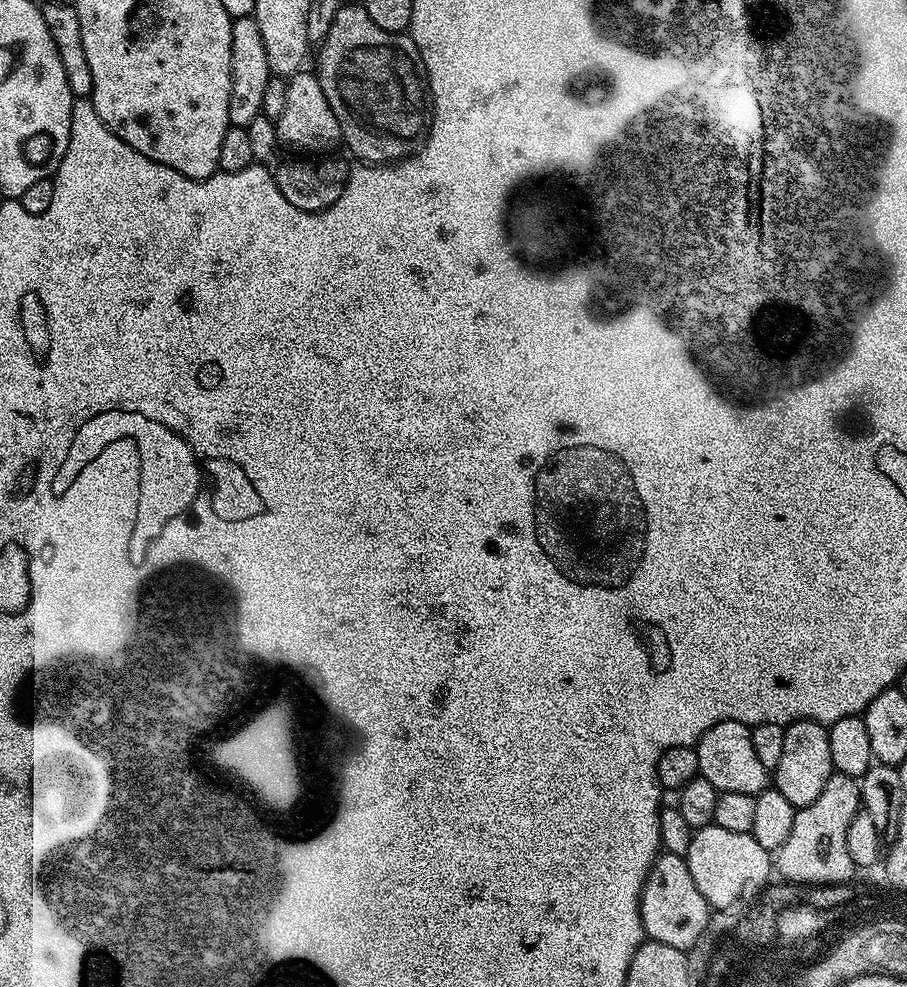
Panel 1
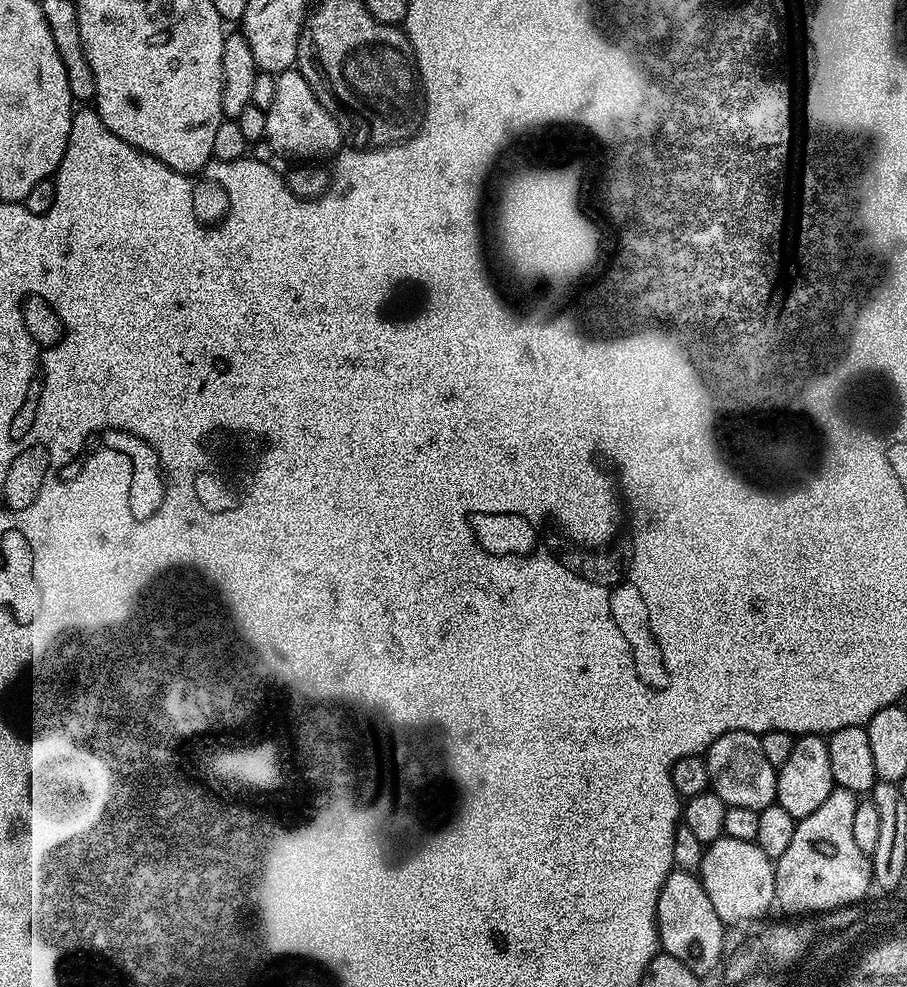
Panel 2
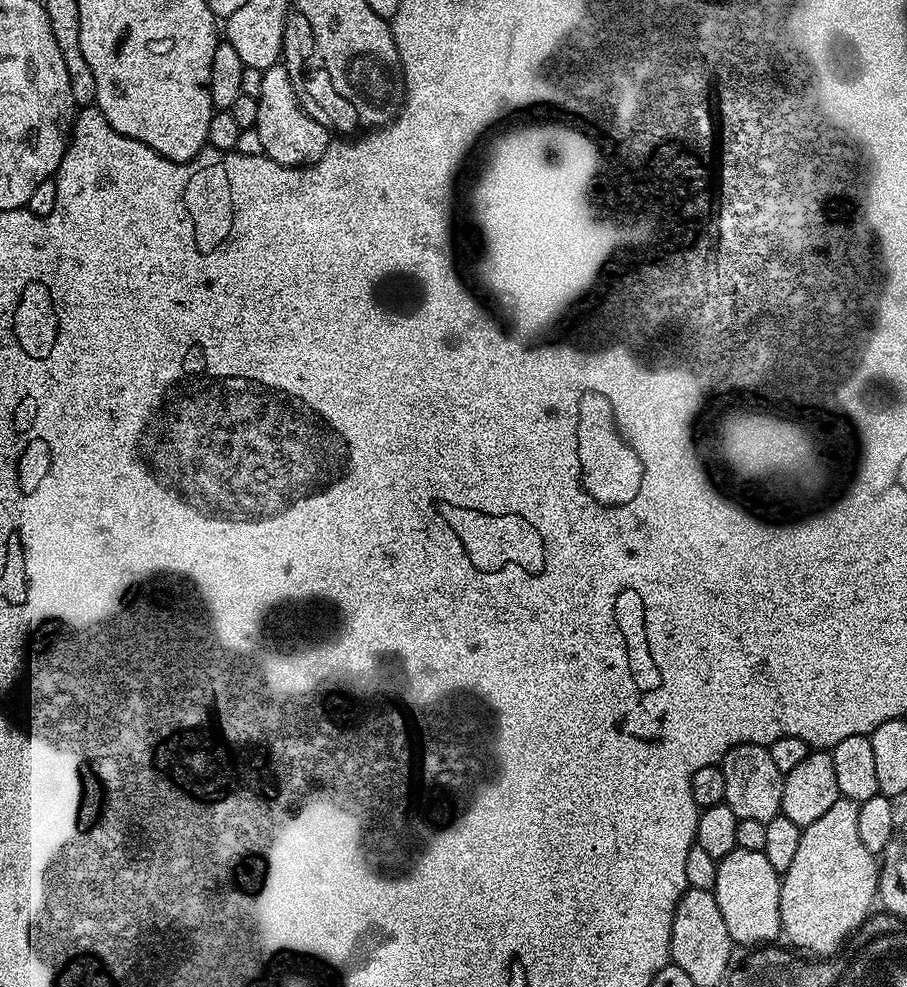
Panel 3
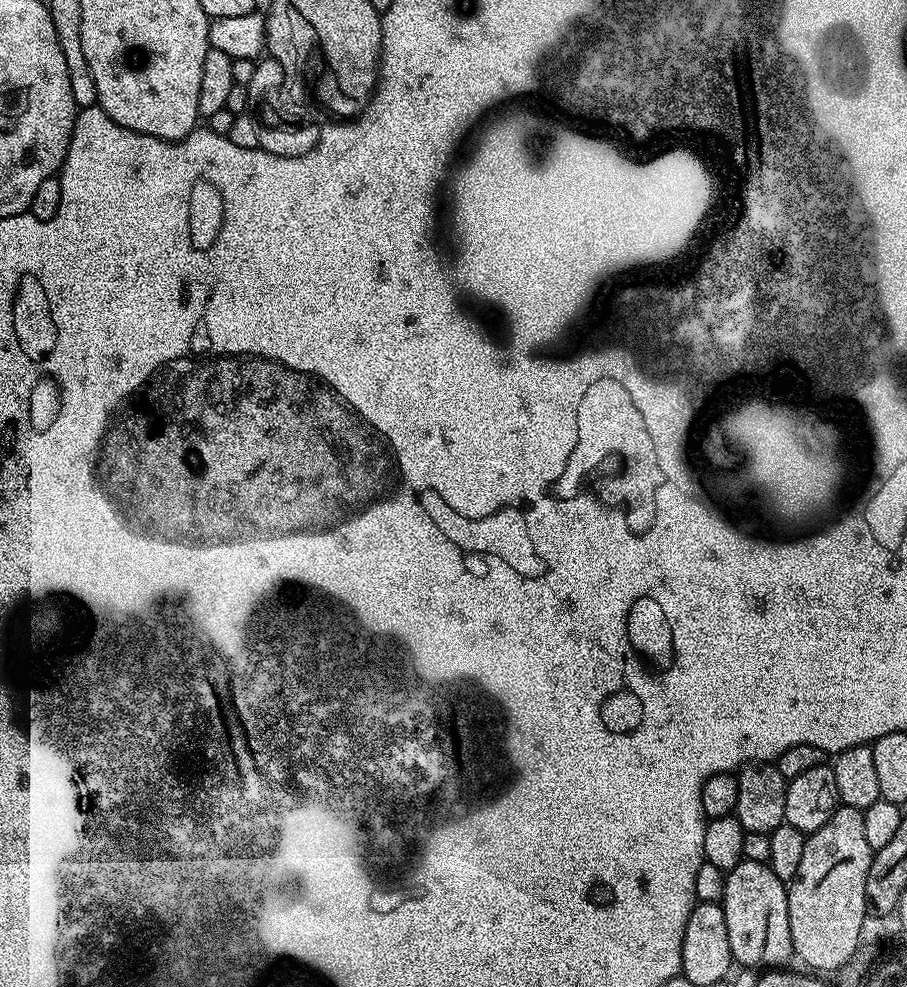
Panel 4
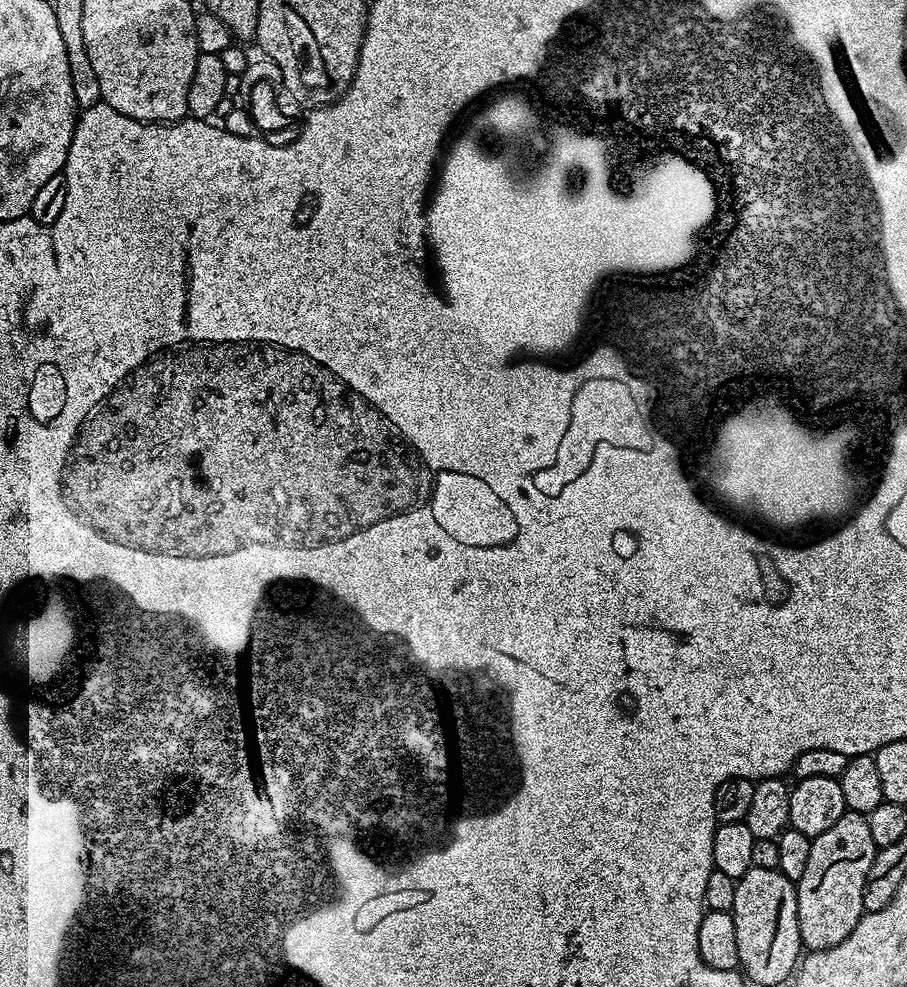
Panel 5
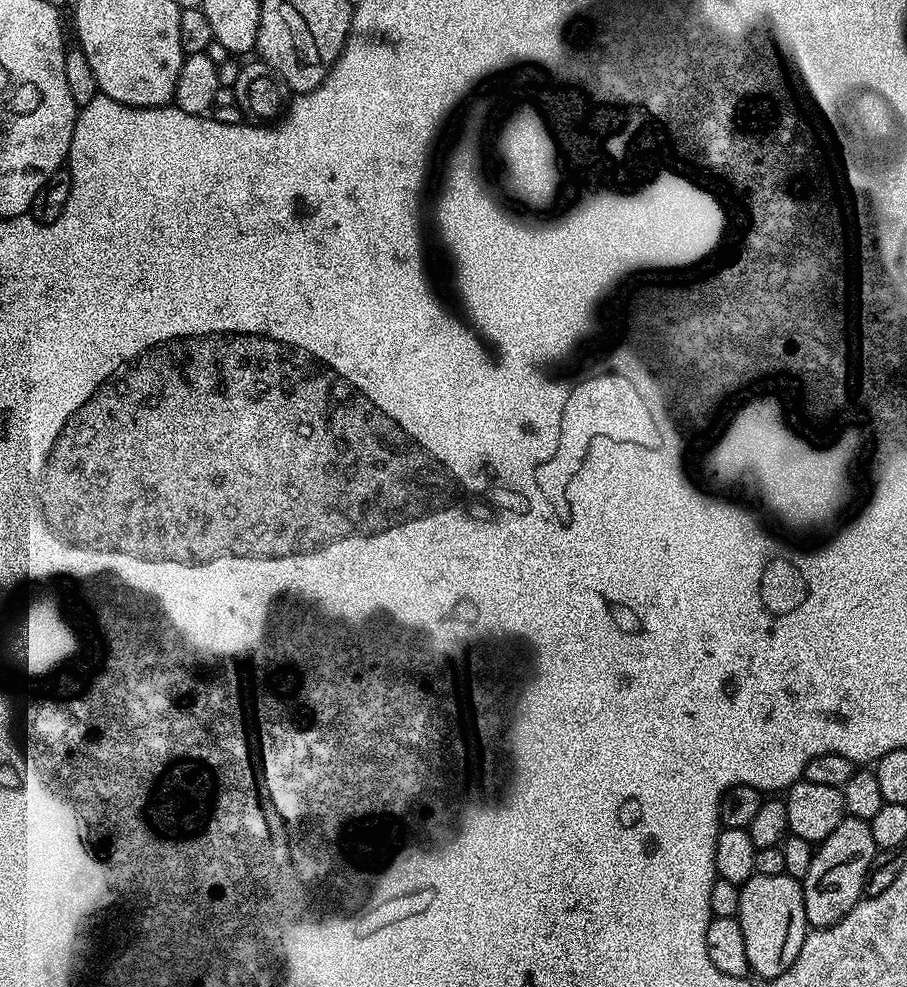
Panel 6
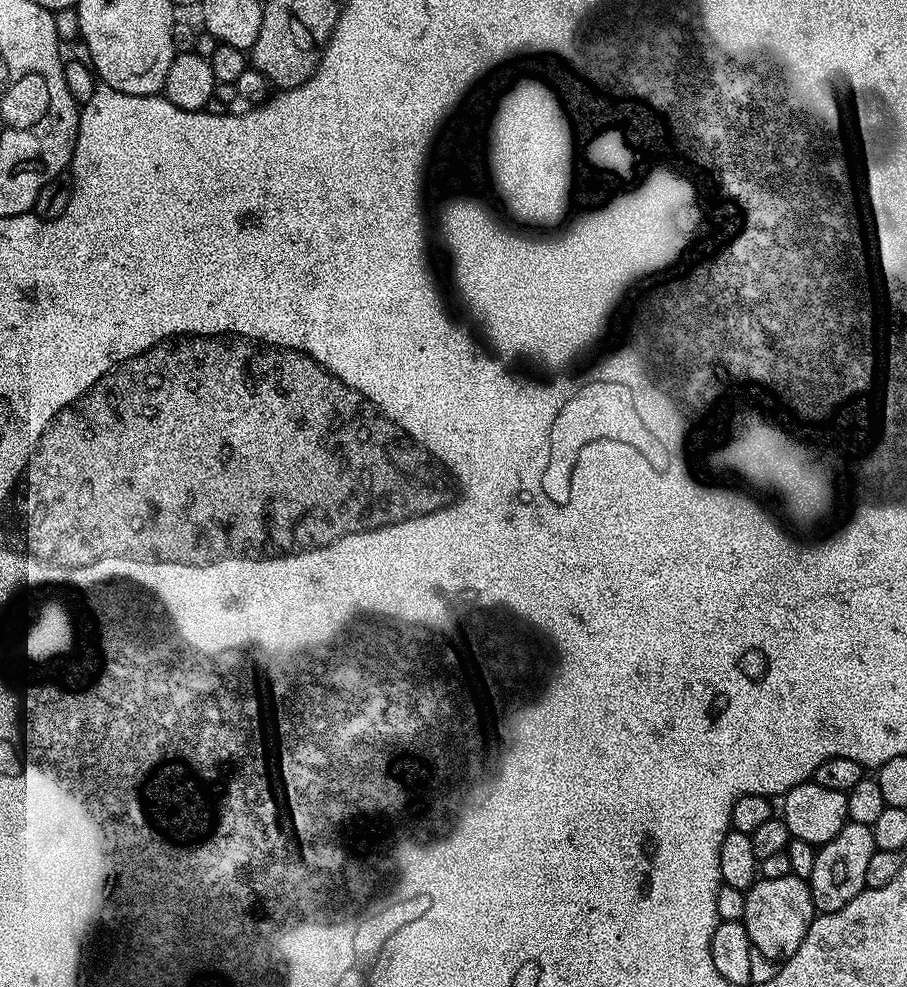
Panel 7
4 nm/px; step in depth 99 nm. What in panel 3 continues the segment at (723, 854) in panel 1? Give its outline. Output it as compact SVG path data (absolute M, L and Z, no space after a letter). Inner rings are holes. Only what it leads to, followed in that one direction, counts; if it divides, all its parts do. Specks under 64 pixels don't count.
M735 848L726 858L722 858L716 865L716 901L718 910L722 910L722 918L726 921L726 930L730 930L733 945L752 944L751 946L768 946L779 941L782 936L780 927L780 881L781 873L766 862L763 852L742 850Z

